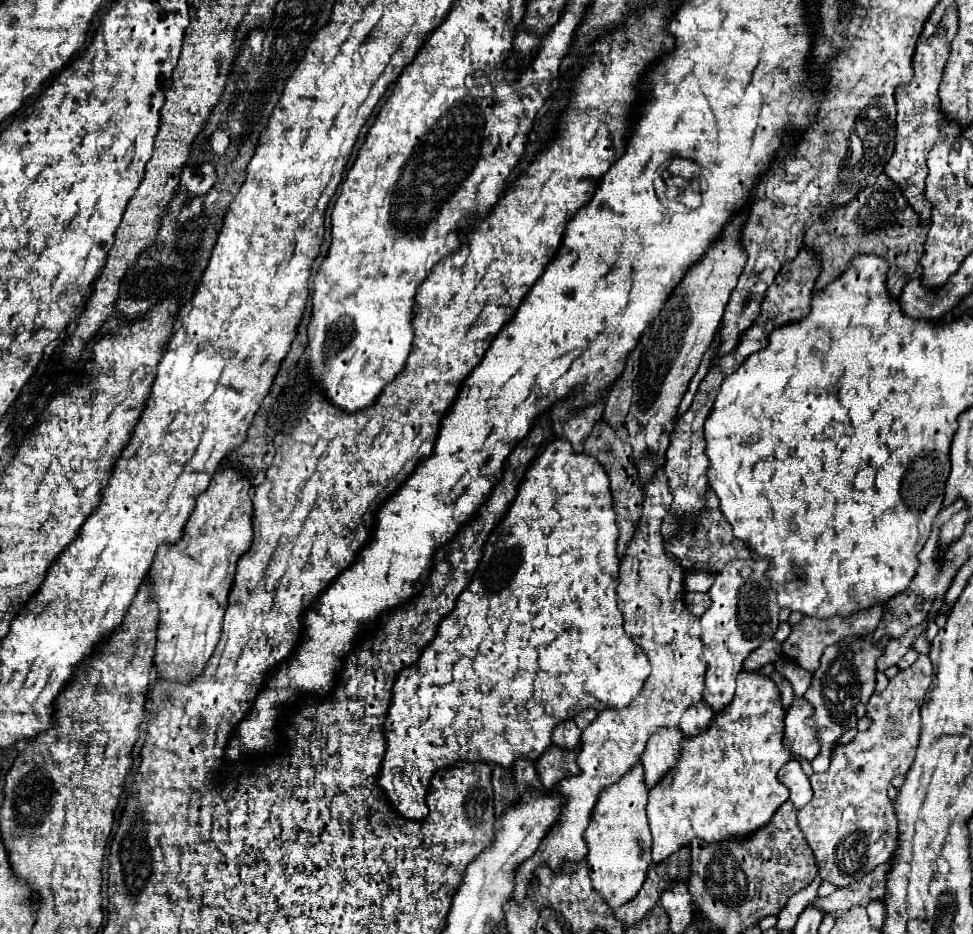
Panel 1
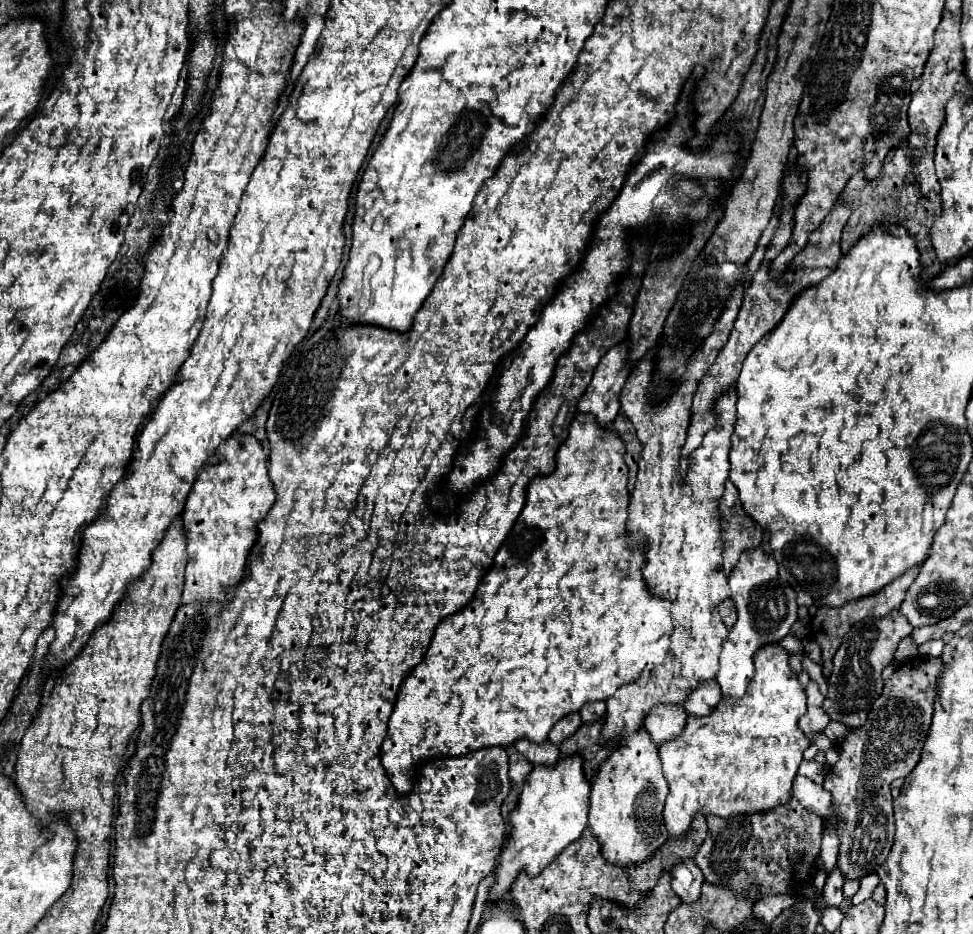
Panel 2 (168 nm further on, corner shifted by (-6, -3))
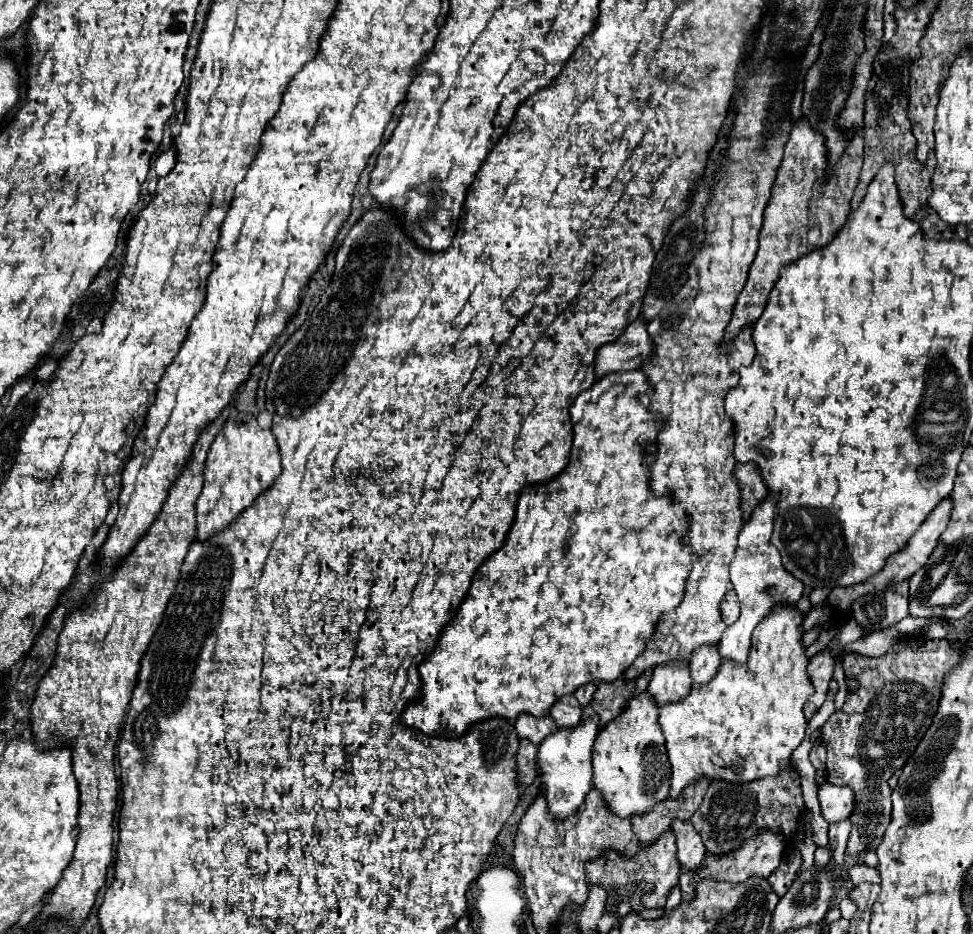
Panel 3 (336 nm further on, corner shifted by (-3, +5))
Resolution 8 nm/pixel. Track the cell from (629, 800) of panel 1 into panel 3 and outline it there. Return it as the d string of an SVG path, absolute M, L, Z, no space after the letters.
M649 692L635 694L627 700L623 712L605 724L593 748L593 786L601 790L607 806L619 818L647 814L655 804L669 796L671 766L665 750L665 736L657 726L659 706Z

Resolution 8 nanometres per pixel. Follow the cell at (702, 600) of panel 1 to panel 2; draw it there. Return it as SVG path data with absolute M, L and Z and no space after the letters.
M726 598L724 602L720 602L718 610L720 610L722 622L724 622L724 624L730 628L730 626L736 622L736 606L734 606L734 602L732 602L730 598Z

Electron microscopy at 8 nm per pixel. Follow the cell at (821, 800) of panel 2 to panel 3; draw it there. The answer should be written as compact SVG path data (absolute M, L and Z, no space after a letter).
M825 782L819 788L817 796L821 802L823 818L827 822L839 822L851 816L855 802L853 802L853 790L849 790L849 786L833 786Z

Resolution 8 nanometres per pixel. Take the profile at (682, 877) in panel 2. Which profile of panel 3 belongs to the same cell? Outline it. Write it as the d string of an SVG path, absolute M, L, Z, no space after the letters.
M673 822L673 834L677 838L677 858L681 862L681 866L689 868L689 870L697 870L697 866L701 864L703 856L705 856L705 846L701 842L701 836L697 834L697 830L693 828L691 822Z

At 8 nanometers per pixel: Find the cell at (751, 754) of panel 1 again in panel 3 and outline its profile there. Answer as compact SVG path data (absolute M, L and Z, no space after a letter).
M797 606L789 610L773 610L761 626L753 632L753 644L745 664L723 662L715 678L703 686L693 686L689 696L671 706L659 710L659 724L667 740L667 754L673 768L671 776L671 798L677 798L681 790L701 776L709 780L719 778L727 782L749 782L765 776L775 776L781 768L789 764L791 752L801 744L807 728L803 716L803 704L813 696L813 684L807 676L809 658L803 646L803 614Z

